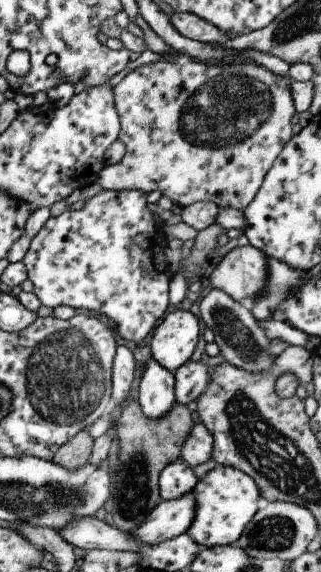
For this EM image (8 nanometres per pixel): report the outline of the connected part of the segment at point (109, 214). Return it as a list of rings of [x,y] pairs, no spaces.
[[[101,189],[94,197],[87,199],[86,205],[78,211],[71,211],[70,208],[59,217],[50,217],[50,220],[42,225],[30,243],[30,248],[26,251],[23,263],[27,270],[28,279],[34,284],[34,294],[38,297],[42,306],[53,309],[58,306],[70,306],[76,309],[86,309],[96,311],[106,316],[108,320],[116,323],[118,334],[130,341],[130,343],[144,343],[146,337],[154,332],[156,327],[161,323],[164,313],[168,309],[169,303],[169,283],[173,275],[170,265],[166,263],[166,249],[168,247],[168,237],[163,231],[163,226],[157,225],[154,219],[154,213],[148,209],[148,193],[136,191],[136,189],[120,189],[120,191]]]

